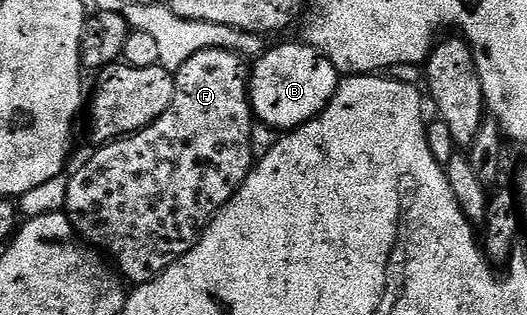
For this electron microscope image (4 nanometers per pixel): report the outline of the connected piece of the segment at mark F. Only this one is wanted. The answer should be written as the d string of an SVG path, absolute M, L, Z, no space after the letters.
M202 50L197 52L197 56L189 59L174 75L175 95L169 109L153 125L146 126L139 133L122 140L100 145L96 149L99 151L72 176L71 183L66 183L67 205L65 213L67 219L73 224L76 234L92 247L103 252L108 250L115 257L116 263L114 262L114 265L117 267L118 273L128 283L131 281L131 284L135 286L144 286L154 278L160 278L174 262L181 261L198 244L200 234L207 229L211 219L231 203L231 197L243 187L245 180L250 176L257 161L257 154L251 151L251 122L253 123L251 79L249 77L249 66L243 62L246 62L244 55L236 54L234 50Z

